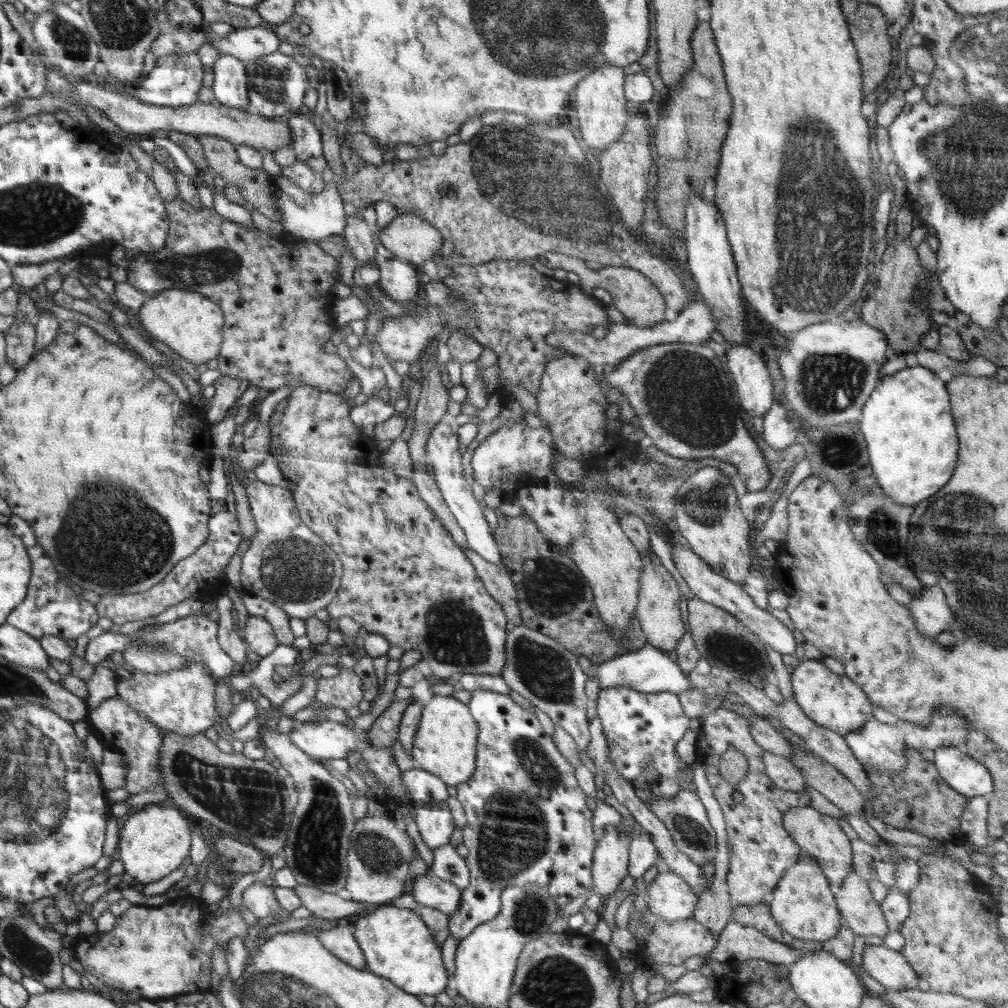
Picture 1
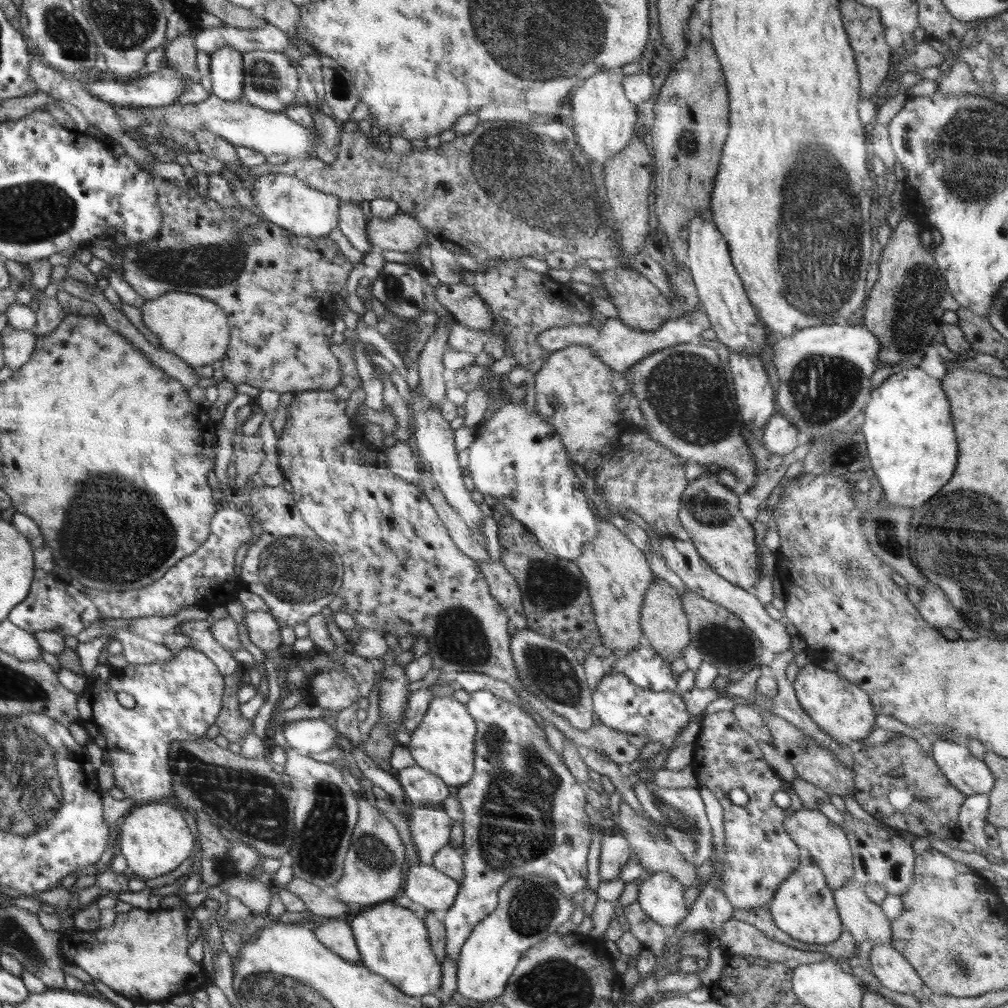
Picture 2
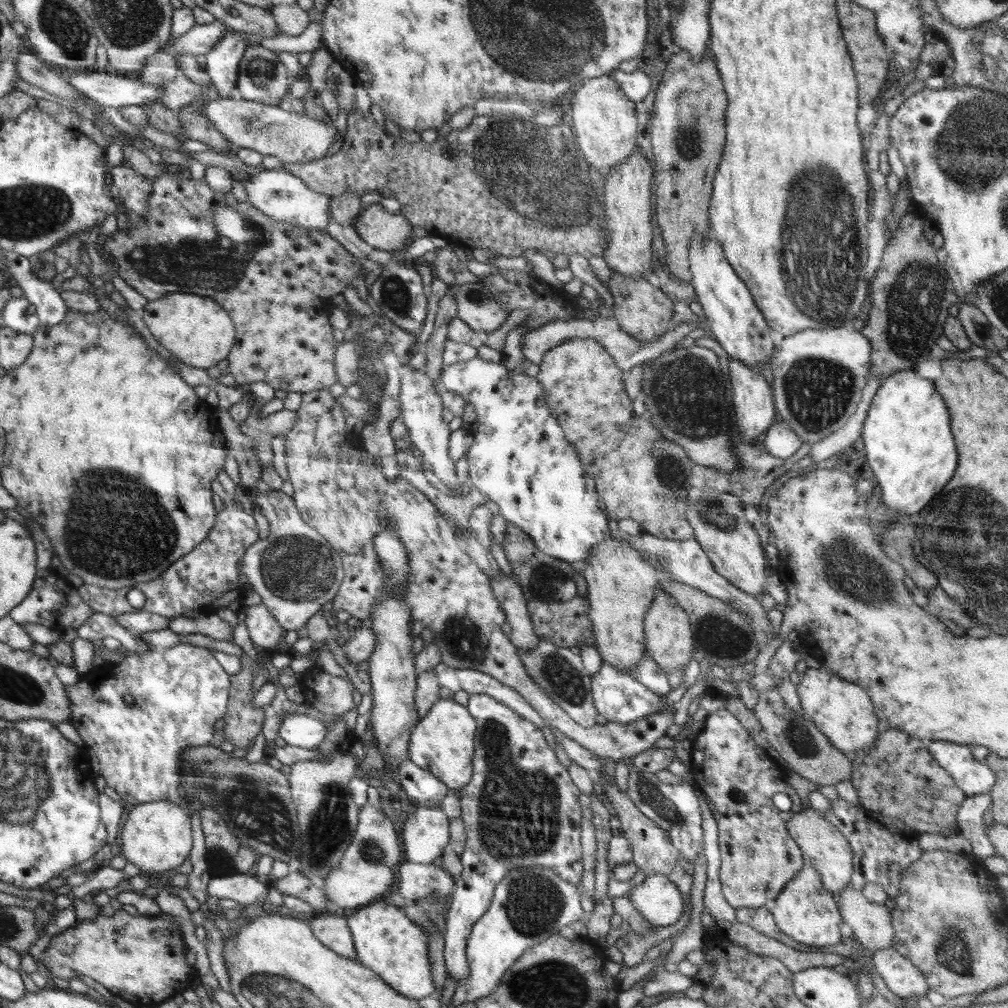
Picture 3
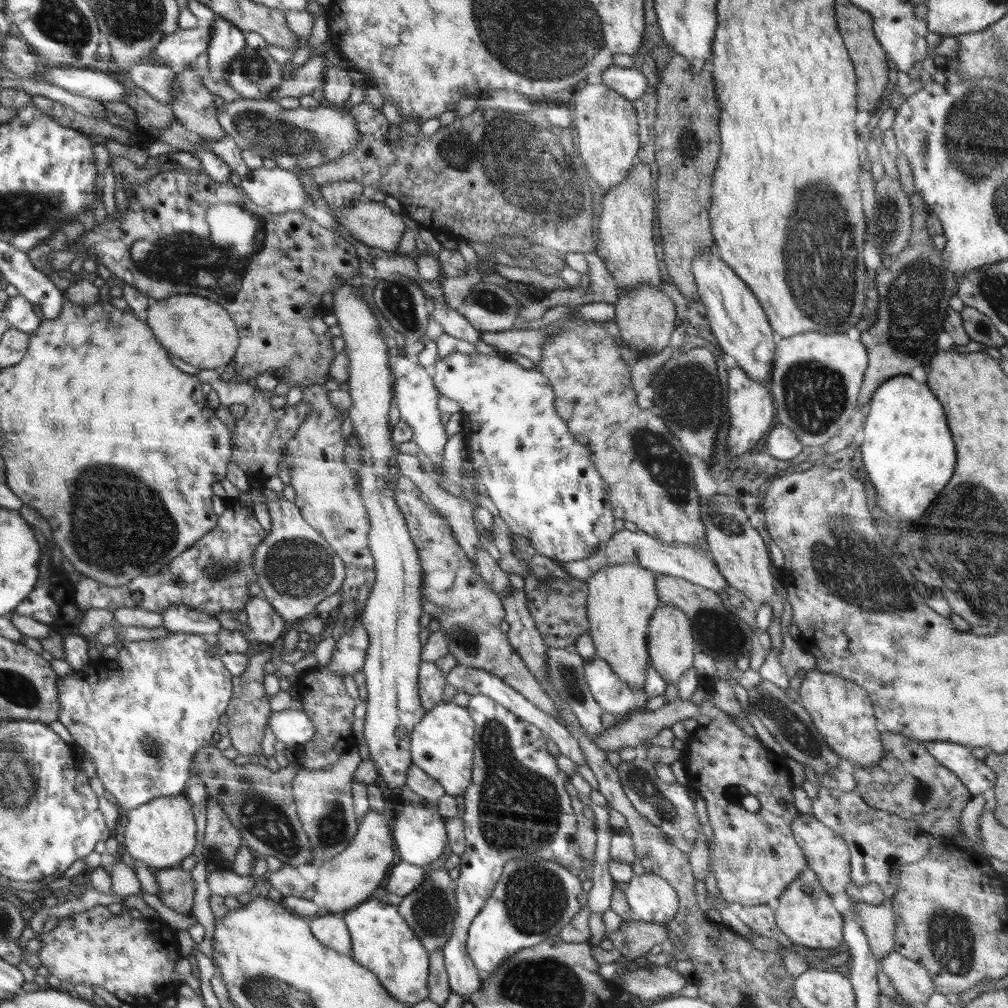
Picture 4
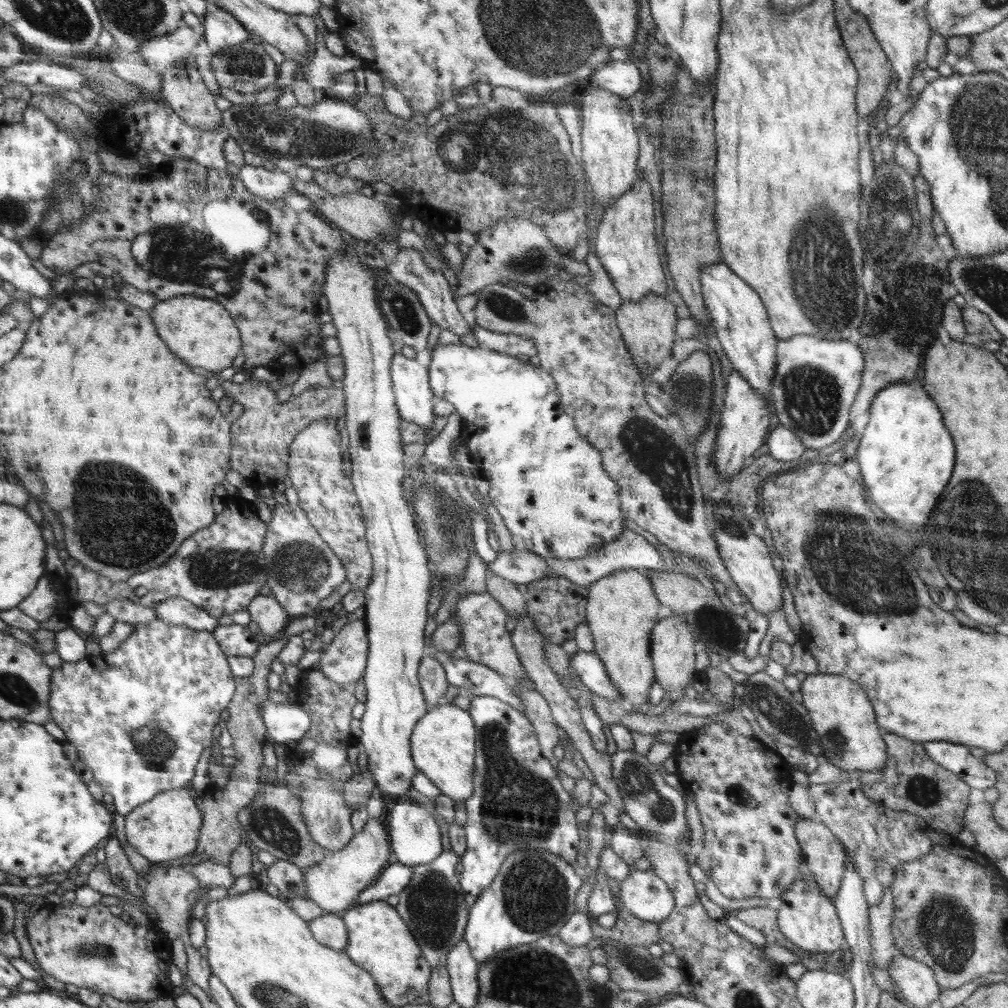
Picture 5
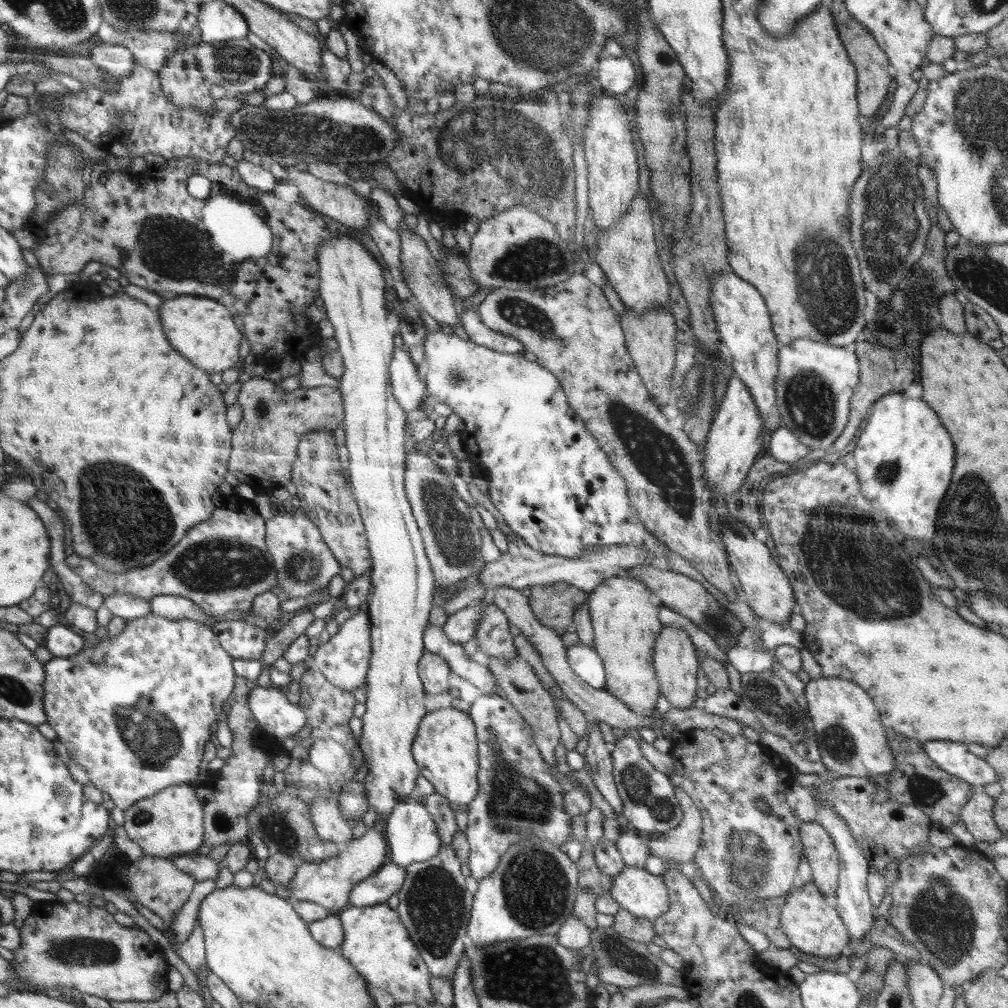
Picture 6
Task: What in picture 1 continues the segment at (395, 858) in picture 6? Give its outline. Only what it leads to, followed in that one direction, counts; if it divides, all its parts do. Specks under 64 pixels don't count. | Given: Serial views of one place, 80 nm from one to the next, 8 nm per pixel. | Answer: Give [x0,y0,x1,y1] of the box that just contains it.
[412,802,456,850]

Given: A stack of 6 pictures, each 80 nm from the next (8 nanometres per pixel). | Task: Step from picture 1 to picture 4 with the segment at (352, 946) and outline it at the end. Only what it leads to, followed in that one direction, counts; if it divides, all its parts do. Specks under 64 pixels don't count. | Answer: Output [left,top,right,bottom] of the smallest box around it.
[309,913,351,954]

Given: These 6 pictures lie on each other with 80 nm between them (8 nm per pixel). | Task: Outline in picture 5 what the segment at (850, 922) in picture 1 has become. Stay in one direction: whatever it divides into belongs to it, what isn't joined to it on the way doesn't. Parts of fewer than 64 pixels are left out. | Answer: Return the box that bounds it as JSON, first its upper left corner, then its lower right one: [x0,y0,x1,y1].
[869,889,898,969]

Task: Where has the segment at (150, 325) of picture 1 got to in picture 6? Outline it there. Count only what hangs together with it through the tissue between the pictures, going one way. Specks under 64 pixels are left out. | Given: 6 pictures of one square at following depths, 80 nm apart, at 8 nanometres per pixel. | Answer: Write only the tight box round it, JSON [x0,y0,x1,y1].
[158,296,241,373]

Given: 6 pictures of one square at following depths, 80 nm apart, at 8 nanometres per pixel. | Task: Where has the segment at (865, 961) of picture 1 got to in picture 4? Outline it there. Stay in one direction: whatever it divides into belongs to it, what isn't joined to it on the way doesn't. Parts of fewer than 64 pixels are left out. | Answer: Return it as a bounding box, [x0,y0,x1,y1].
[879,951,935,1004]

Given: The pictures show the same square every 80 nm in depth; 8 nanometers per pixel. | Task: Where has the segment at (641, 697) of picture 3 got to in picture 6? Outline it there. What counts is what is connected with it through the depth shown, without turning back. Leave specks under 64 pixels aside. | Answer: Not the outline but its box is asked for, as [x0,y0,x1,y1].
[567,645,605,690]

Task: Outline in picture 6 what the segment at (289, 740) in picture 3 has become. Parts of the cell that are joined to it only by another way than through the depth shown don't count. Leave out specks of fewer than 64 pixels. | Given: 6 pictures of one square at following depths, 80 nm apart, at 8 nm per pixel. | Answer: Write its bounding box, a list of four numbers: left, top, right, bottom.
[247,685,308,740]

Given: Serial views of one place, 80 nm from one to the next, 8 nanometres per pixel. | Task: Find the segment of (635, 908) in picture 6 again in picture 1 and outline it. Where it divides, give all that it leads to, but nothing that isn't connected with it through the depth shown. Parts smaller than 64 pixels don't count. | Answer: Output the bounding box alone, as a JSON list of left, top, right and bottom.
[646,869,699,923]

